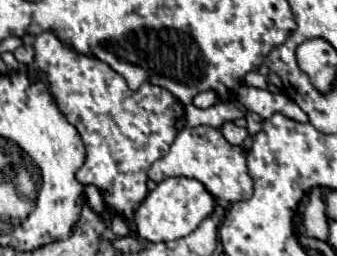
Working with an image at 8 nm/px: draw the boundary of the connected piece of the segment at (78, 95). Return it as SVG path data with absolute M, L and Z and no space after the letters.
M44 31L36 35L34 39L34 61L32 65L26 65L26 73L30 81L44 81L48 85L50 95L54 97L60 113L64 113L66 121L76 127L76 131L82 137L82 143L86 147L86 159L84 165L76 171L76 179L82 185L96 185L104 197L104 203L112 215L120 215L128 221L130 231L136 233L134 225L134 211L140 207L140 203L146 199L148 193L148 169L150 165L164 157L168 153L176 133L184 127L184 105L174 99L168 89L162 89L158 85L152 85L144 81L140 89L130 91L124 77L118 75L110 65L96 57L80 55L68 45L64 45L54 33Z

